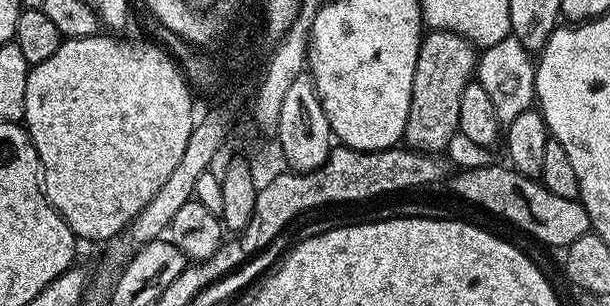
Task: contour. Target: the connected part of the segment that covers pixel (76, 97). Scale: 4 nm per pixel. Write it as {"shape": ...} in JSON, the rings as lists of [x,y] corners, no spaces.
{"shape":[[[97,33],[90,37],[78,37],[77,39],[64,39],[46,57],[46,61],[31,64],[26,77],[26,113],[23,126],[28,136],[32,138],[34,149],[40,158],[40,178],[44,189],[44,196],[48,203],[71,229],[77,240],[104,239],[111,241],[123,232],[124,228],[135,219],[142,208],[151,201],[154,193],[166,185],[166,177],[174,173],[178,161],[182,161],[182,153],[186,153],[186,141],[190,141],[190,133],[194,126],[194,114],[192,115],[192,92],[189,80],[183,70],[178,66],[176,59],[165,48],[155,42],[148,43],[123,43],[120,39],[111,39],[108,35]]]}

